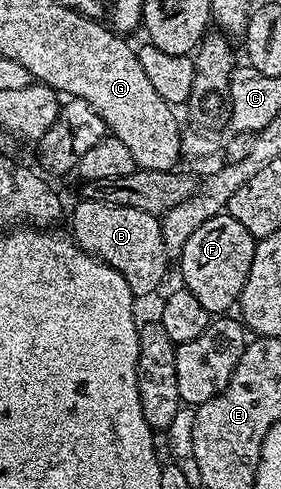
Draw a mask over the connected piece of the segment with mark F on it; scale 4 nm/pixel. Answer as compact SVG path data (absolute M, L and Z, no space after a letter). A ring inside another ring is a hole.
M226 212L205 220L205 224L185 240L183 253L177 258L179 270L183 273L182 285L197 296L201 308L205 308L208 314L226 315L230 311L227 309L238 303L245 280L249 280L249 268L253 268L256 241L249 228L243 227Z

